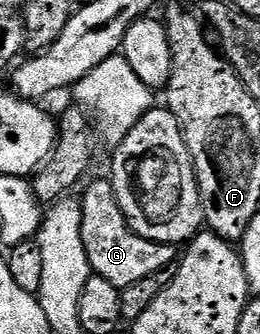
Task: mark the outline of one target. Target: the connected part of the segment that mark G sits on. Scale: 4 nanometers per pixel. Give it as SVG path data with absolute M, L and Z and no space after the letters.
M107 177L86 186L83 187L84 198L79 199L82 214L80 231L93 274L102 276L102 280L110 280L110 284L121 290L126 288L126 284L135 284L153 272L158 272L158 268L166 268L166 264L177 261L178 250L175 245L167 242L151 242L132 231L132 225L126 220L114 196L111 181Z

